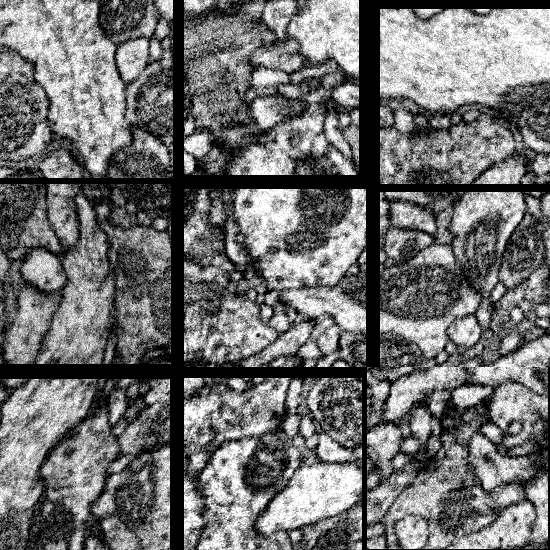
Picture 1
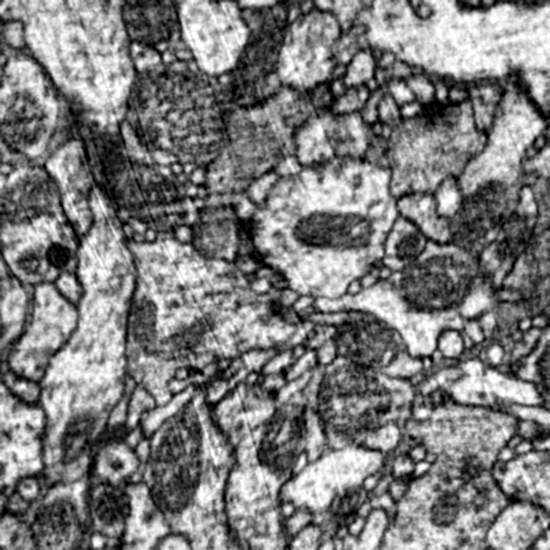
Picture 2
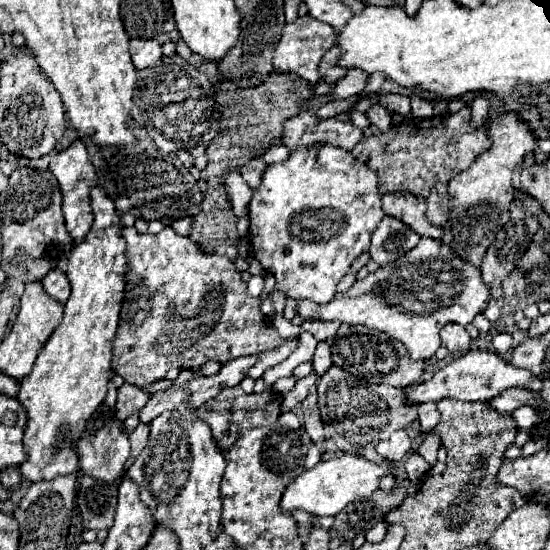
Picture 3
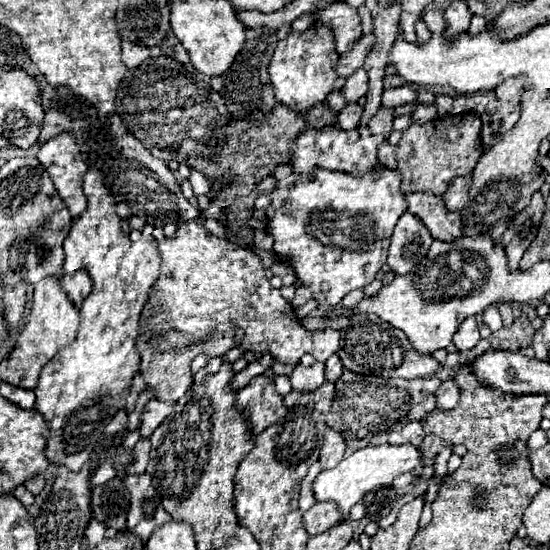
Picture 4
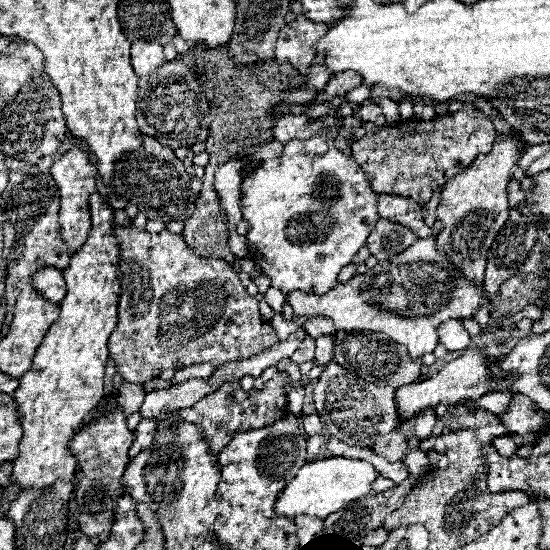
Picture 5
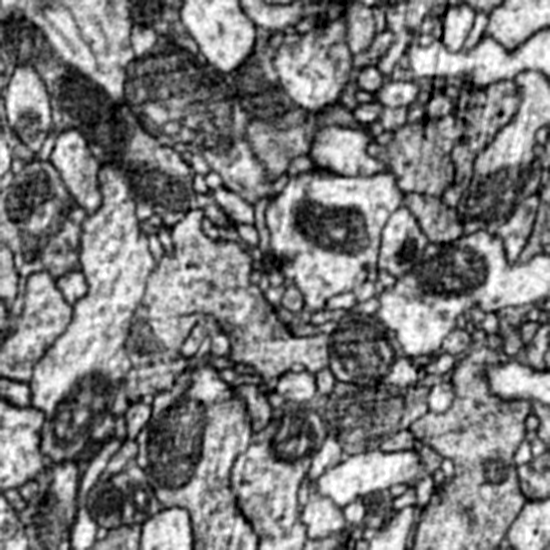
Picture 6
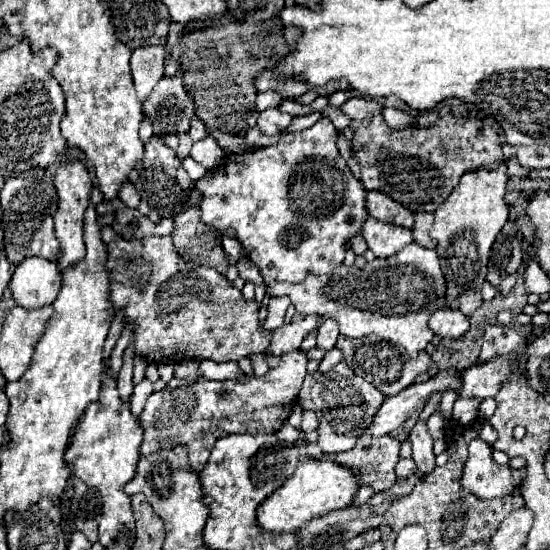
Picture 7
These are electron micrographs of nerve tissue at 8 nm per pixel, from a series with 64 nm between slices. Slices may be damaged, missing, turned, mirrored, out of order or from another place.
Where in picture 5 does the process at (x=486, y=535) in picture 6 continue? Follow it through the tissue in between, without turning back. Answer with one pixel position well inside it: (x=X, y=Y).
(x=455, y=505)

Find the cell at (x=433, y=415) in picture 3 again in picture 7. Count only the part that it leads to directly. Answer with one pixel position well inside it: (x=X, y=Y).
(x=423, y=444)

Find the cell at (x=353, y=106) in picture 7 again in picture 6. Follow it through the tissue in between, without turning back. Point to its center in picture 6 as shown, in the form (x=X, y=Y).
(x=393, y=118)

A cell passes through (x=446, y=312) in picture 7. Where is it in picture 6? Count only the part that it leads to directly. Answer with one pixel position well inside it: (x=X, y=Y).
(x=456, y=343)

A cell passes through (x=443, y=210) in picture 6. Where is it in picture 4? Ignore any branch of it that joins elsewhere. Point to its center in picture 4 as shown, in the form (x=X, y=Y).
(x=430, y=208)

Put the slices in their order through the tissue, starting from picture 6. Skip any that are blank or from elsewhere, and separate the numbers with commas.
6, 4, 2, 3, 5, 1, 7

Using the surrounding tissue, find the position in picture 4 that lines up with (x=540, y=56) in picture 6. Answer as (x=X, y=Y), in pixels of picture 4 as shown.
(x=534, y=61)

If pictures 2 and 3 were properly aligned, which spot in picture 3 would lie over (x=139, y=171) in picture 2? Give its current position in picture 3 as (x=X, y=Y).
(x=146, y=162)

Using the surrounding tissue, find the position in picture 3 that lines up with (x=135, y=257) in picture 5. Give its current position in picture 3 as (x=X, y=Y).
(x=135, y=257)

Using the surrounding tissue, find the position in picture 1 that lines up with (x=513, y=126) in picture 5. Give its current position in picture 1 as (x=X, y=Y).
(x=529, y=133)

